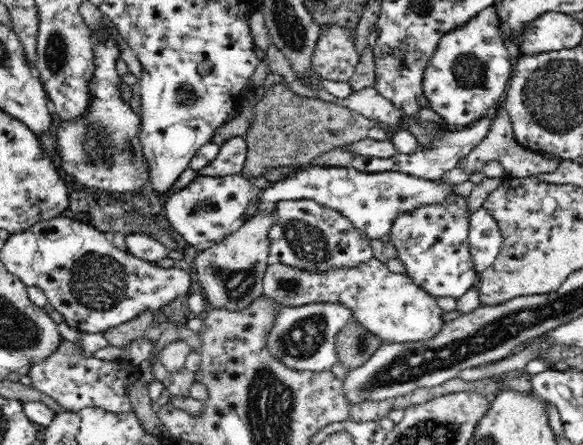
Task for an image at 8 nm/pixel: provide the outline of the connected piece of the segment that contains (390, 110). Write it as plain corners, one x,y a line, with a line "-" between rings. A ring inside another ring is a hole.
374,87
363,88
345,99
335,98
333,104
341,104
374,121
395,126
402,120
402,112
386,100

